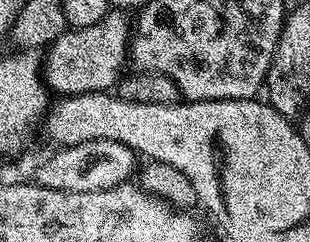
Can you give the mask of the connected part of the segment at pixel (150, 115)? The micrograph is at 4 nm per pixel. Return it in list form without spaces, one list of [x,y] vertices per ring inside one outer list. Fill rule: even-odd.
[[[105,91],[103,93],[79,93],[73,97],[64,95],[57,101],[60,102],[57,105],[55,102],[45,112],[42,118],[44,133],[53,141],[53,146],[77,145],[78,143],[86,143],[90,139],[114,139],[114,143],[122,143],[126,147],[130,147],[133,153],[139,155],[141,158],[147,159],[148,161],[157,161],[158,163],[170,163],[170,167],[178,167],[178,171],[182,171],[182,175],[186,175],[186,179],[190,179],[190,183],[196,192],[197,202],[201,206],[204,204],[206,207],[205,210],[209,214],[220,213],[220,217],[224,217],[224,221],[228,221],[228,189],[224,189],[224,141],[220,141],[220,117],[216,117],[216,101],[190,101],[181,99],[174,105],[167,105],[166,103],[130,103],[112,91]]]

